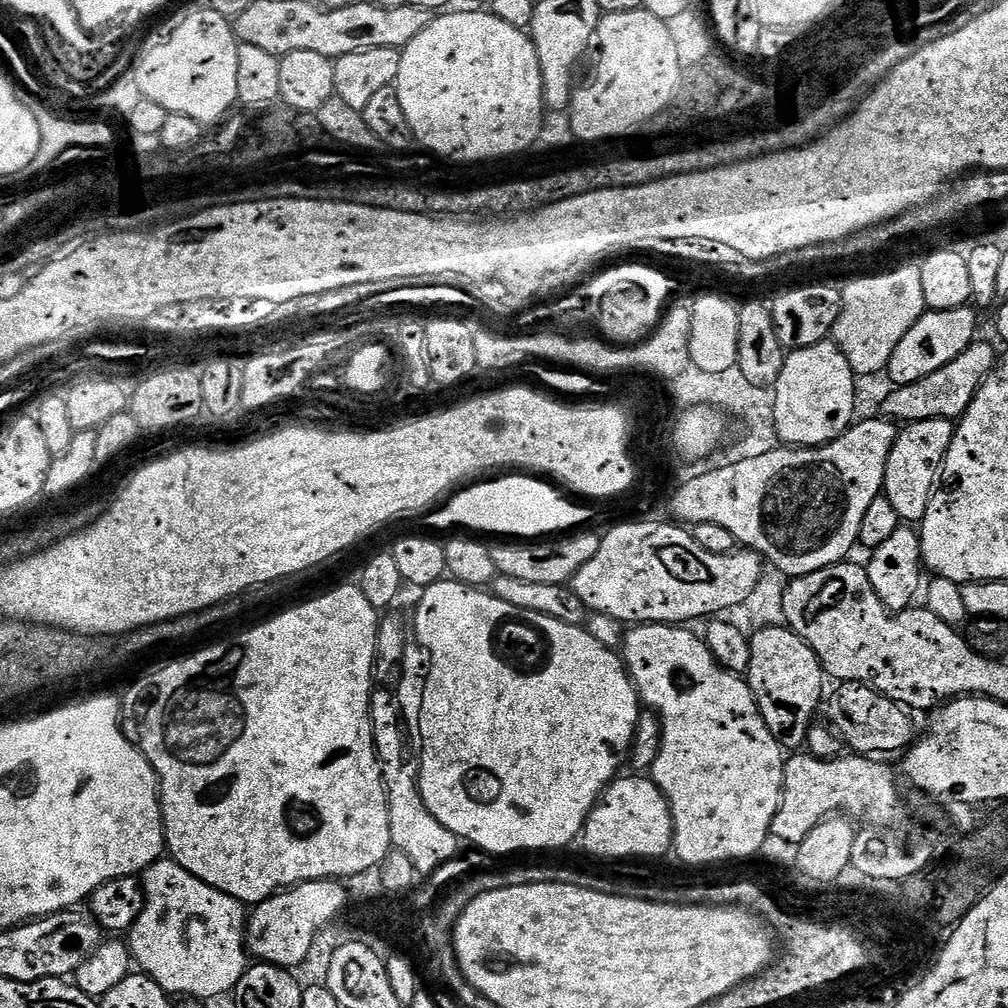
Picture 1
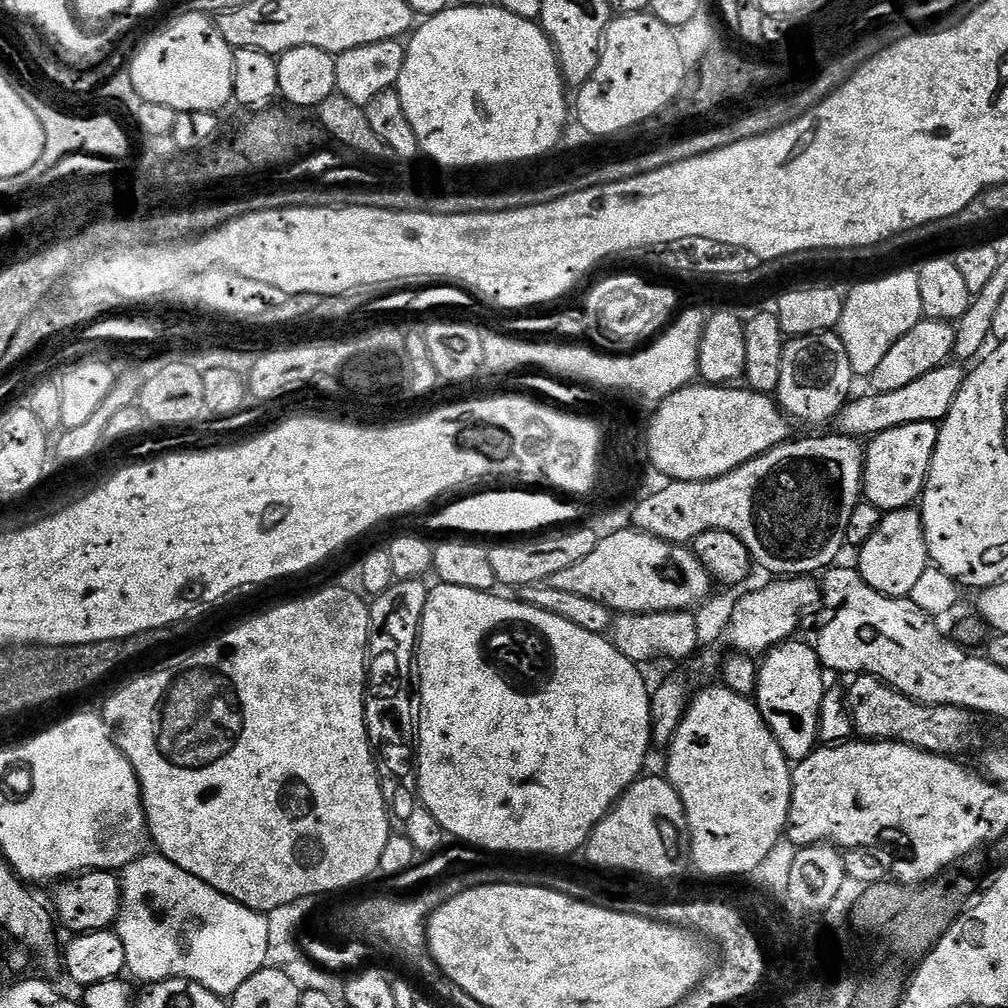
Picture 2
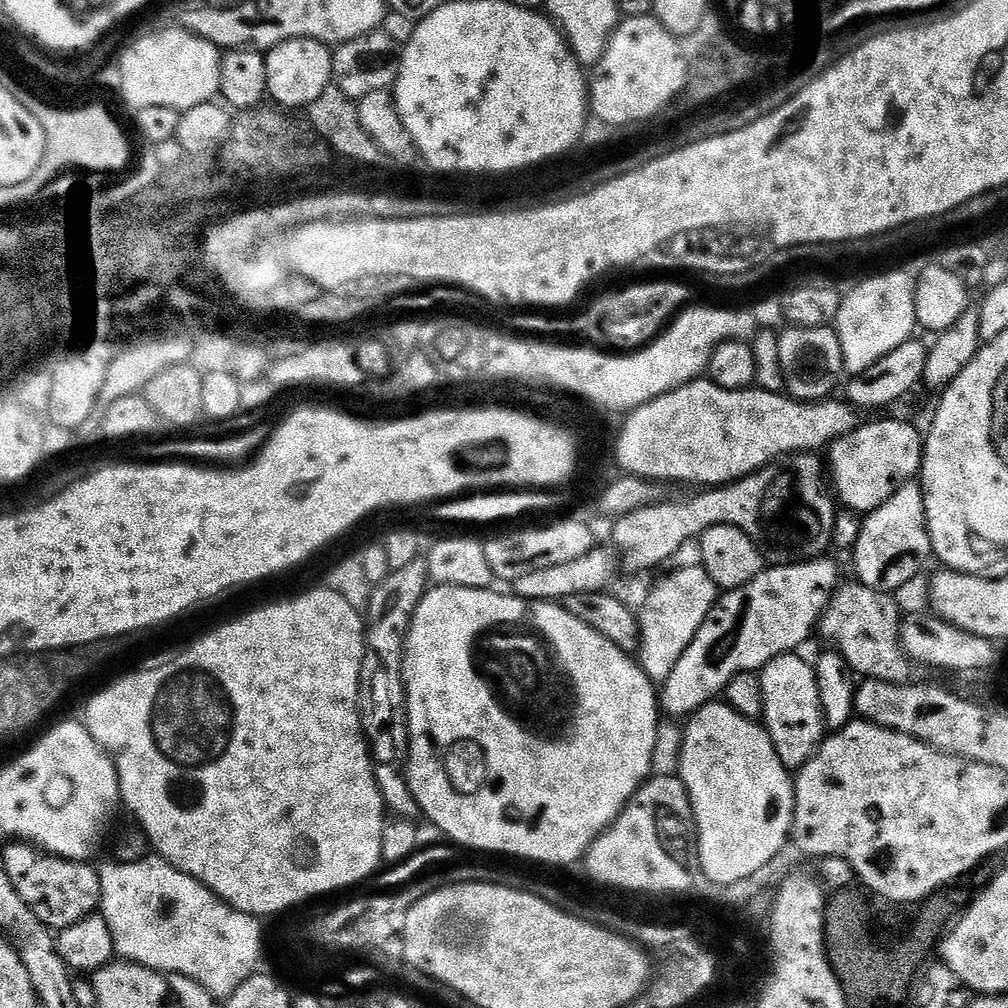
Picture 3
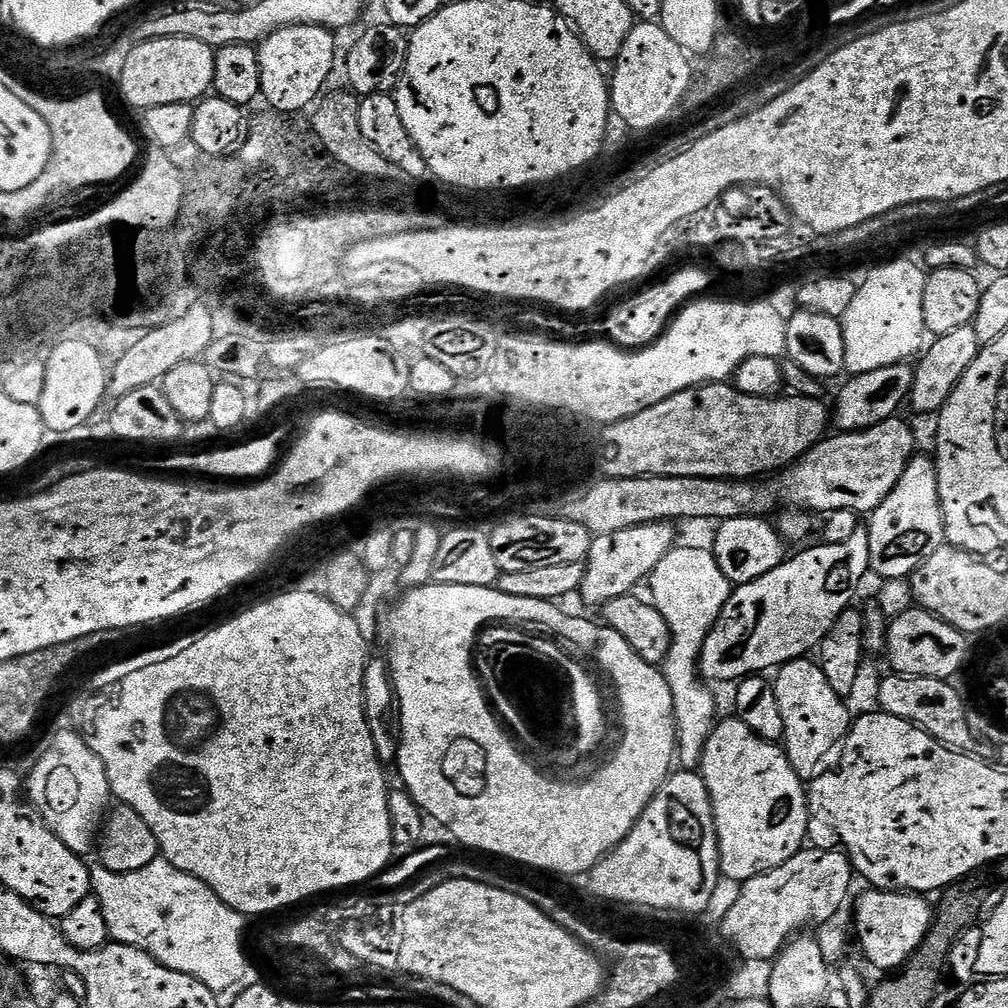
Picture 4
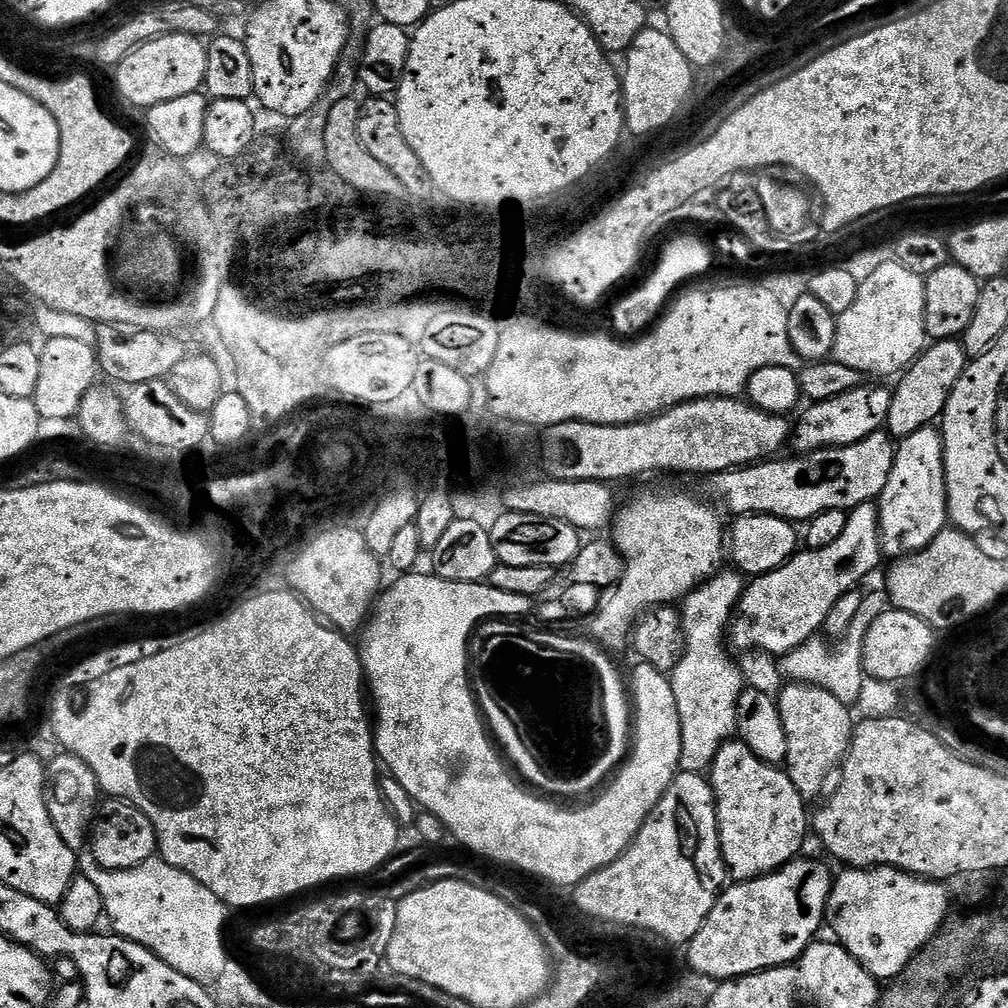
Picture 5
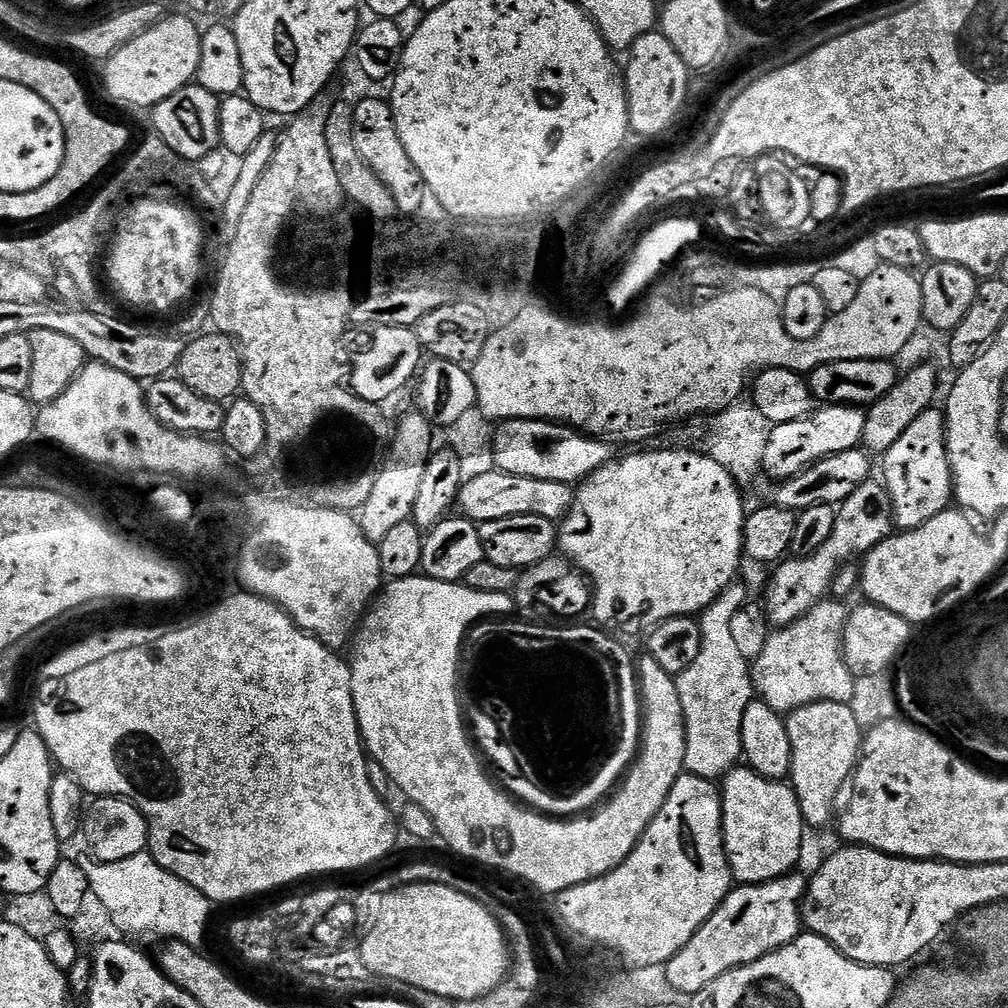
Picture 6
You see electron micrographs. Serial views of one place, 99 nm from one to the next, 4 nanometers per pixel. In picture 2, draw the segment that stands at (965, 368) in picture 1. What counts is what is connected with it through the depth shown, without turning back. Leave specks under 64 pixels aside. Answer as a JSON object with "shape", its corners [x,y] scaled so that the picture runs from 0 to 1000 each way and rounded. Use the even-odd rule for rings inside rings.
{"shape":[[[941,359],[934,365],[923,367],[923,371],[915,371],[915,375],[903,379],[903,383],[895,383],[895,387],[866,388],[865,393],[851,394],[850,392],[842,396],[831,414],[832,432],[864,435],[879,427],[887,427],[891,423],[899,423],[907,419],[929,421],[937,416],[954,383],[958,369],[951,364],[955,365],[951,360]]]}

